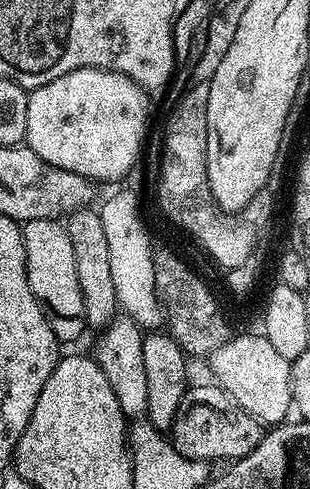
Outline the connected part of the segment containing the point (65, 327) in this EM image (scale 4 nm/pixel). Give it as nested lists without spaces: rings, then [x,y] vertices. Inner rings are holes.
[[[29,220],[22,230],[29,290],[33,290],[58,340],[75,340],[85,332],[87,319],[83,316],[81,286],[77,282],[77,258],[73,258],[73,242],[69,242],[66,227],[57,220]]]

